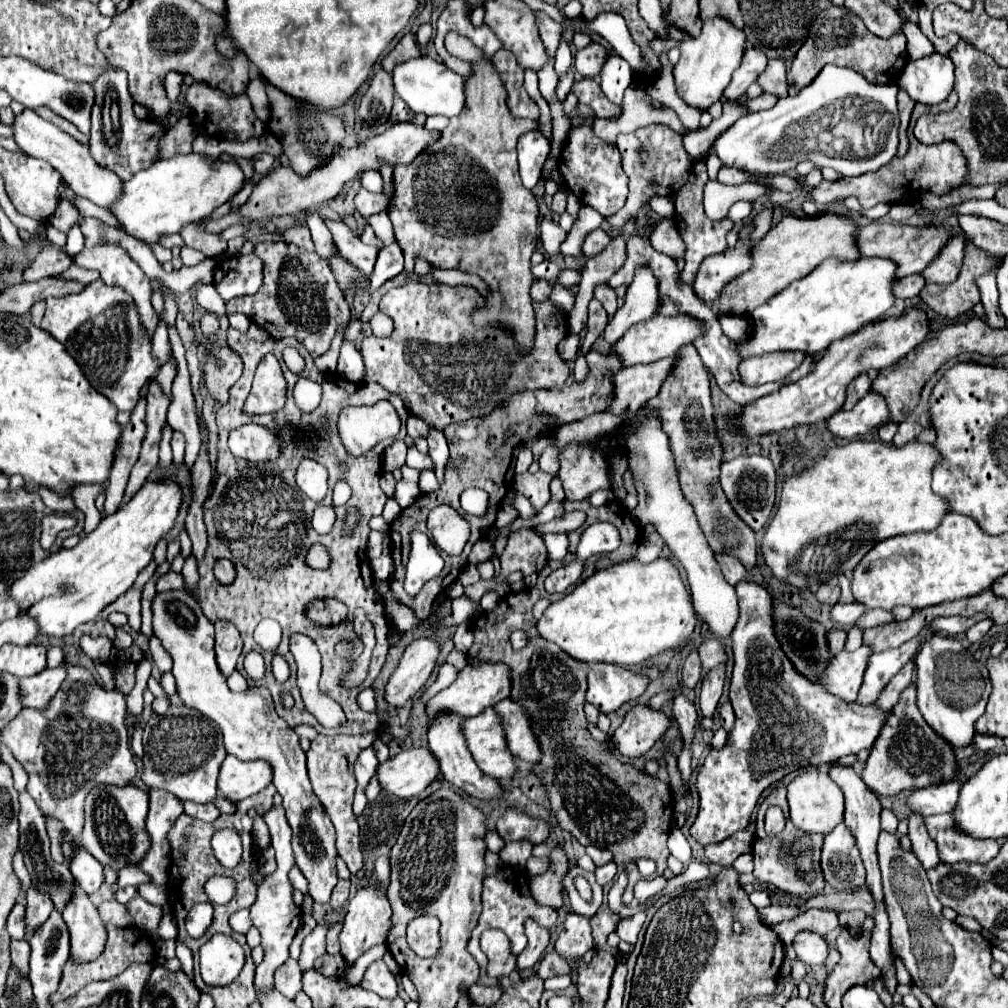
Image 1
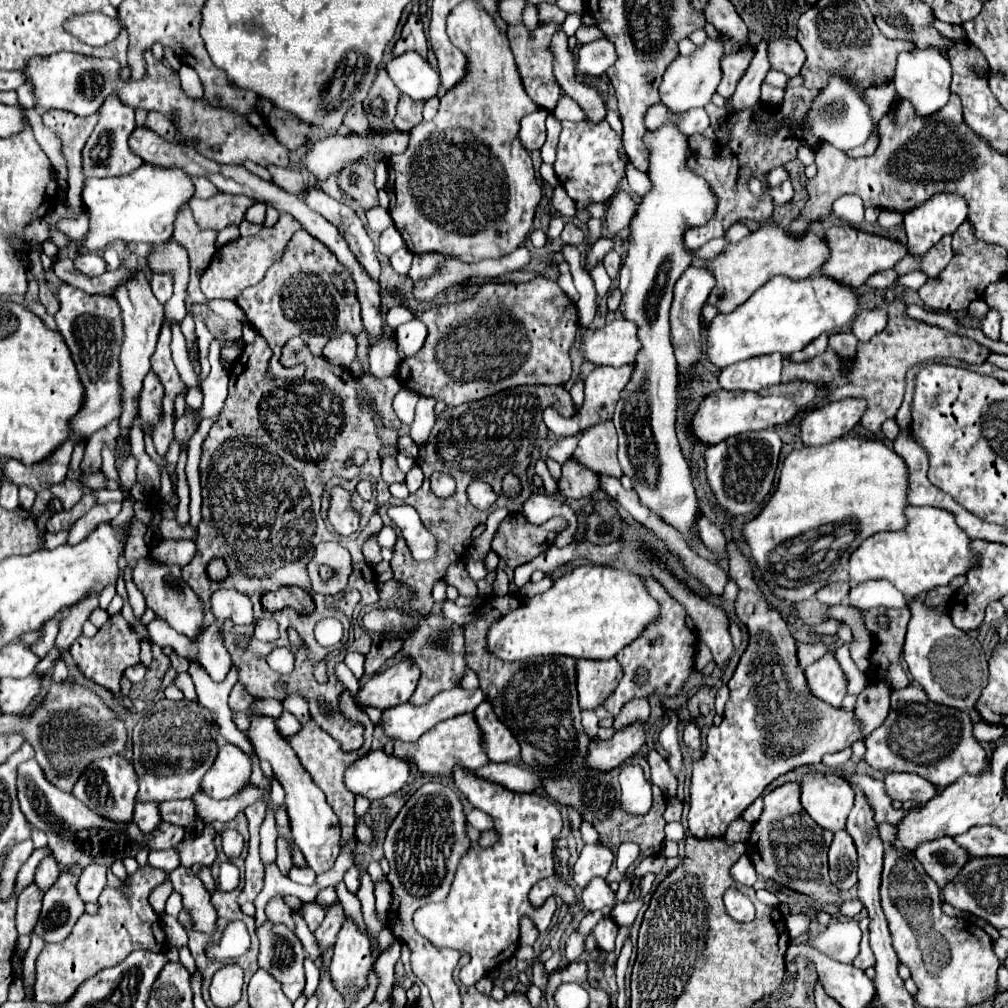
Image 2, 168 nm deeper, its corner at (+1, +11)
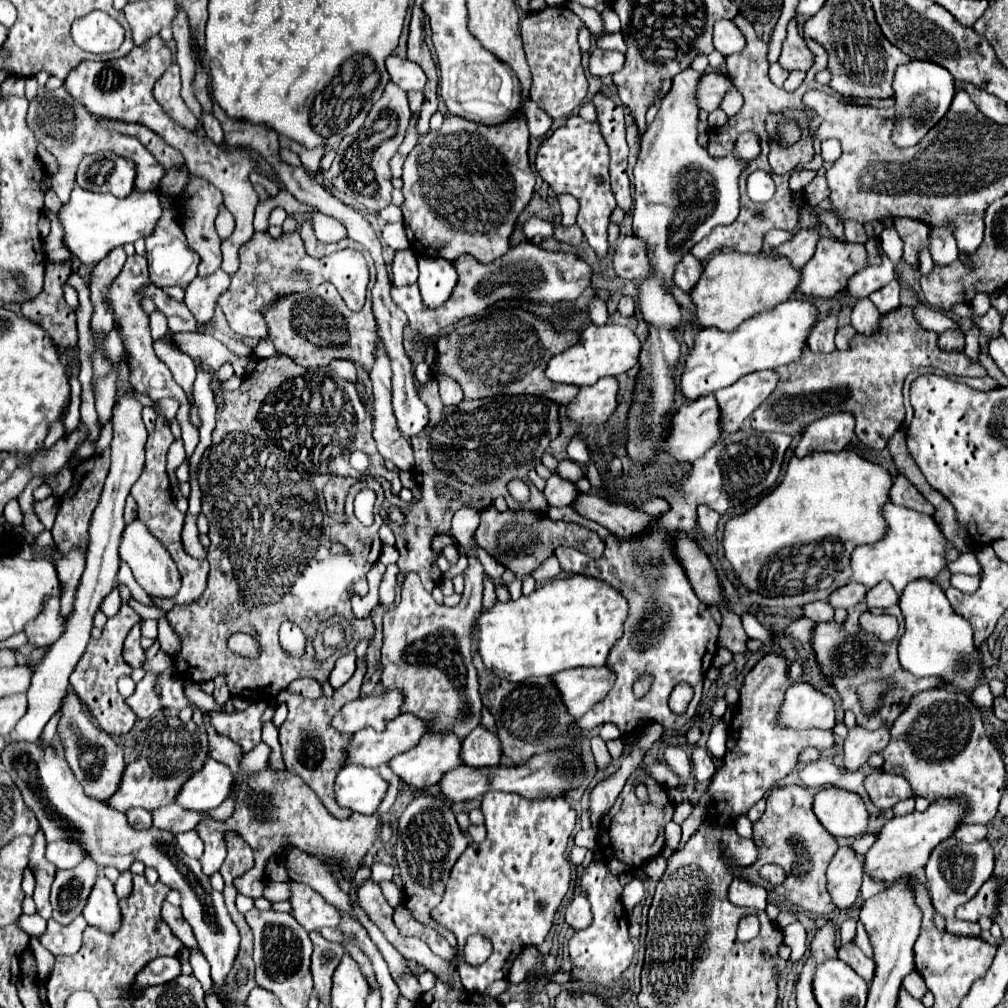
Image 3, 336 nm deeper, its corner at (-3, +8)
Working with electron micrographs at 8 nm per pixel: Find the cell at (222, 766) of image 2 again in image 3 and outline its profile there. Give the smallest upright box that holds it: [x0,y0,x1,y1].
[177,759,231,811]

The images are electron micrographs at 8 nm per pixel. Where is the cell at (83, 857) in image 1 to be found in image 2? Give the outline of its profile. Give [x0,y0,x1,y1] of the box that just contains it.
[77,864,107,902]

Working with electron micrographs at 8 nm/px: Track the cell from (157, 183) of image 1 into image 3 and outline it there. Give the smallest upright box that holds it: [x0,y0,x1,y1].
[59,185,163,265]

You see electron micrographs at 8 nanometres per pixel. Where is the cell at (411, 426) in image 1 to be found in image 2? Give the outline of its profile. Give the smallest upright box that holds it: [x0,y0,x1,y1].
[393,388,419,424]

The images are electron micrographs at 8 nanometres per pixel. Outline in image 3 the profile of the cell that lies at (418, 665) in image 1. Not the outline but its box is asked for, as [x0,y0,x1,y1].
[333,691,403,733]

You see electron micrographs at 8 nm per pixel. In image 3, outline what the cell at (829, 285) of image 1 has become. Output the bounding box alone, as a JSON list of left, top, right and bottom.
[681,297,819,399]

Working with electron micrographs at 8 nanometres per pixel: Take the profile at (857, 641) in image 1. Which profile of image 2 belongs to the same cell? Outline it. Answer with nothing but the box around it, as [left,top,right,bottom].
[835,644,867,696]

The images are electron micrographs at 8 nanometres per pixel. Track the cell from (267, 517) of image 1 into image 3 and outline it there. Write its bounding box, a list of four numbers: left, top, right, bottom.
[167,355,401,703]

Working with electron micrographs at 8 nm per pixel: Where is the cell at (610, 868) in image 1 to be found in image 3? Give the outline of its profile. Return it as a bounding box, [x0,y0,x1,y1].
[569,859,633,988]

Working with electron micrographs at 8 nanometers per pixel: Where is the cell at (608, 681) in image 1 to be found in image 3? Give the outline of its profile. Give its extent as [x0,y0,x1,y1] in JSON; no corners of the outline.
[553,667,615,719]

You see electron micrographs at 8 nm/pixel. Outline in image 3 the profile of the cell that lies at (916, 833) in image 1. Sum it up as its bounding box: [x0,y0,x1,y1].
[925,837,993,937]

